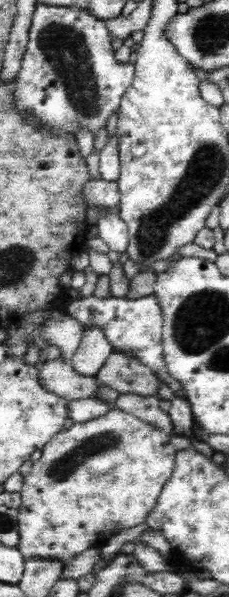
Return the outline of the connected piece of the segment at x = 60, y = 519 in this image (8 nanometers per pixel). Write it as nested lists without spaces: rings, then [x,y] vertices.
[[[113,408],[106,414],[86,422],[76,422],[71,428],[60,430],[41,450],[41,456],[33,462],[31,471],[23,478],[22,488],[20,490],[20,506],[18,506],[18,540],[16,540],[16,549],[25,560],[28,559],[52,559],[60,561],[62,566],[70,564],[75,556],[88,549],[100,548],[108,541],[111,536],[118,534],[120,530],[126,530],[131,526],[138,526],[147,519],[148,513],[156,506],[157,498],[161,490],[172,476],[173,466],[175,465],[176,448],[170,443],[171,434],[166,434],[162,430],[128,414],[123,410]]]

